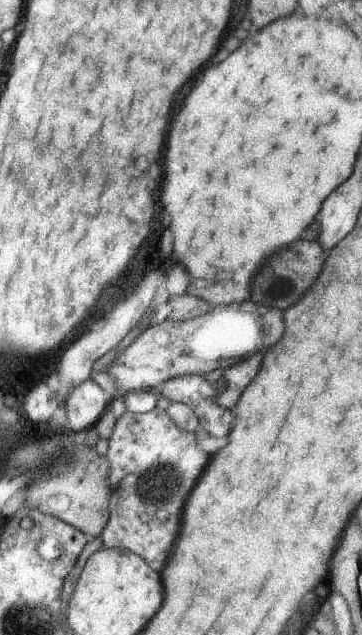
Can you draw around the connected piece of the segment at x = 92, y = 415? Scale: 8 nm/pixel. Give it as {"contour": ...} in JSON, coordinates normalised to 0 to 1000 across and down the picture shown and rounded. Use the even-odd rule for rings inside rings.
{"contour":[[[251,595],[215,605],[177,633],[188,676],[218,680],[257,672],[298,644],[307,627],[304,620]]]}

